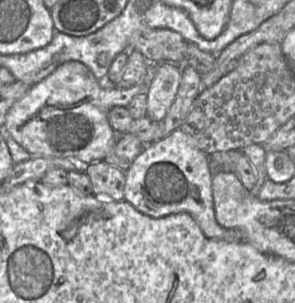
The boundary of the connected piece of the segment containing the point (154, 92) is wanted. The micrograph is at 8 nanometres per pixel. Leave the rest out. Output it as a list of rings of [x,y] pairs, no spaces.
[[[152,63],[152,64],[157,64],[157,67],[154,78],[146,93],[147,95],[146,117],[154,121],[160,121],[166,116],[169,108],[171,107],[176,97],[181,81],[181,70],[176,64],[173,63]]]

